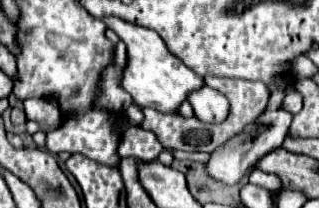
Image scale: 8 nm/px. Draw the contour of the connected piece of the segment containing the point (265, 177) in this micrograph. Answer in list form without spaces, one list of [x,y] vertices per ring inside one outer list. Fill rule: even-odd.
[[[251,171],[249,181],[272,192],[282,189],[279,177],[275,177],[275,174],[263,173],[263,171]]]

